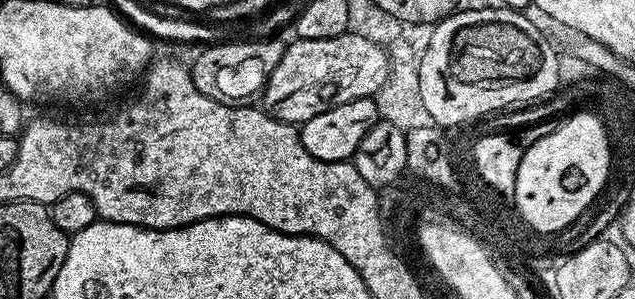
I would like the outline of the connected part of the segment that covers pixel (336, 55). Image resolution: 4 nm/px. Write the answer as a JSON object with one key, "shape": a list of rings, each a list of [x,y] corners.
{"shape":[[[348,31],[333,39],[295,39],[292,42],[292,45],[288,44],[284,48],[281,63],[277,63],[273,75],[269,75],[266,85],[261,90],[263,112],[269,114],[270,117],[276,117],[278,121],[286,121],[288,125],[299,127],[303,122],[313,119],[313,115],[321,115],[321,111],[325,111],[325,103],[321,103],[317,93],[323,85],[337,87],[337,81],[343,83],[343,89],[337,93],[339,95],[337,105],[340,105],[362,97],[374,98],[379,88],[387,81],[389,62],[386,51],[379,41],[370,41],[361,33]]]}

